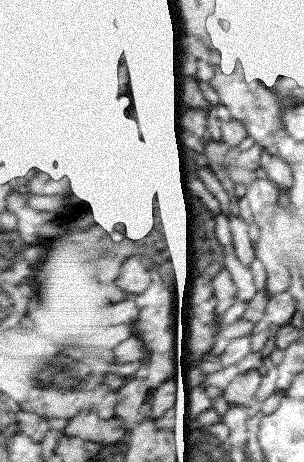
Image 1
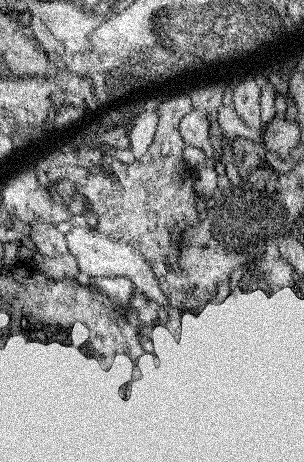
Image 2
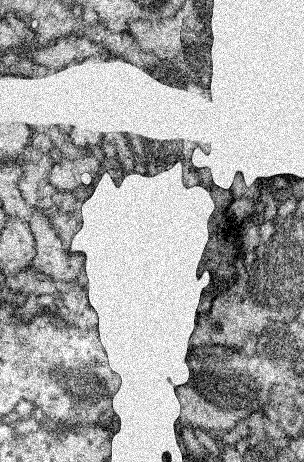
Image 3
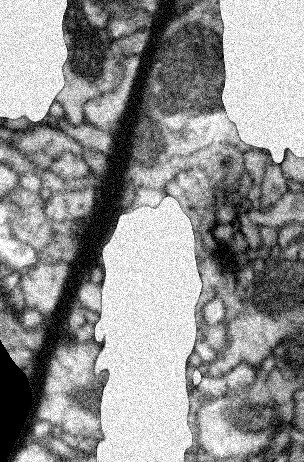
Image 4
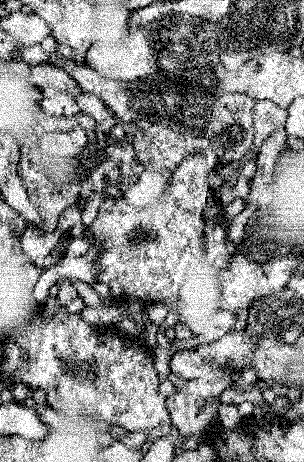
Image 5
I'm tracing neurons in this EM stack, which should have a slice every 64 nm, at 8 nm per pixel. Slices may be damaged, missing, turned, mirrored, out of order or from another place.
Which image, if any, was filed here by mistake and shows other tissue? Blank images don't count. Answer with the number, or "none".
1

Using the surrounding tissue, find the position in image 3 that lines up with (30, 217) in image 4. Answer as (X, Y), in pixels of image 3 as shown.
(41, 184)

